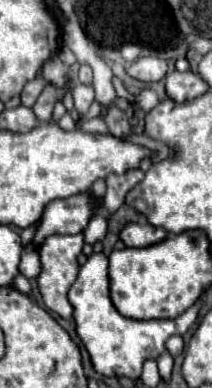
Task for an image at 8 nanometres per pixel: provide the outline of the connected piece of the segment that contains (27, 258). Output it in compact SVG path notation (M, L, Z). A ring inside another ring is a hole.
M28 244L22 252L22 262L20 262L20 272L26 276L26 278L38 278L42 270L42 264L40 264L40 254L38 254L38 248L34 244Z

